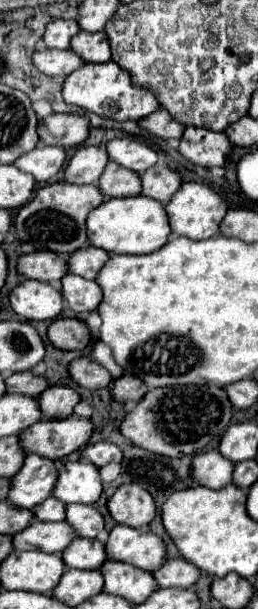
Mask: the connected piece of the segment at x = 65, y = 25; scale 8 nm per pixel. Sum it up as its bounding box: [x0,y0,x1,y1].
[45,20,79,50]

